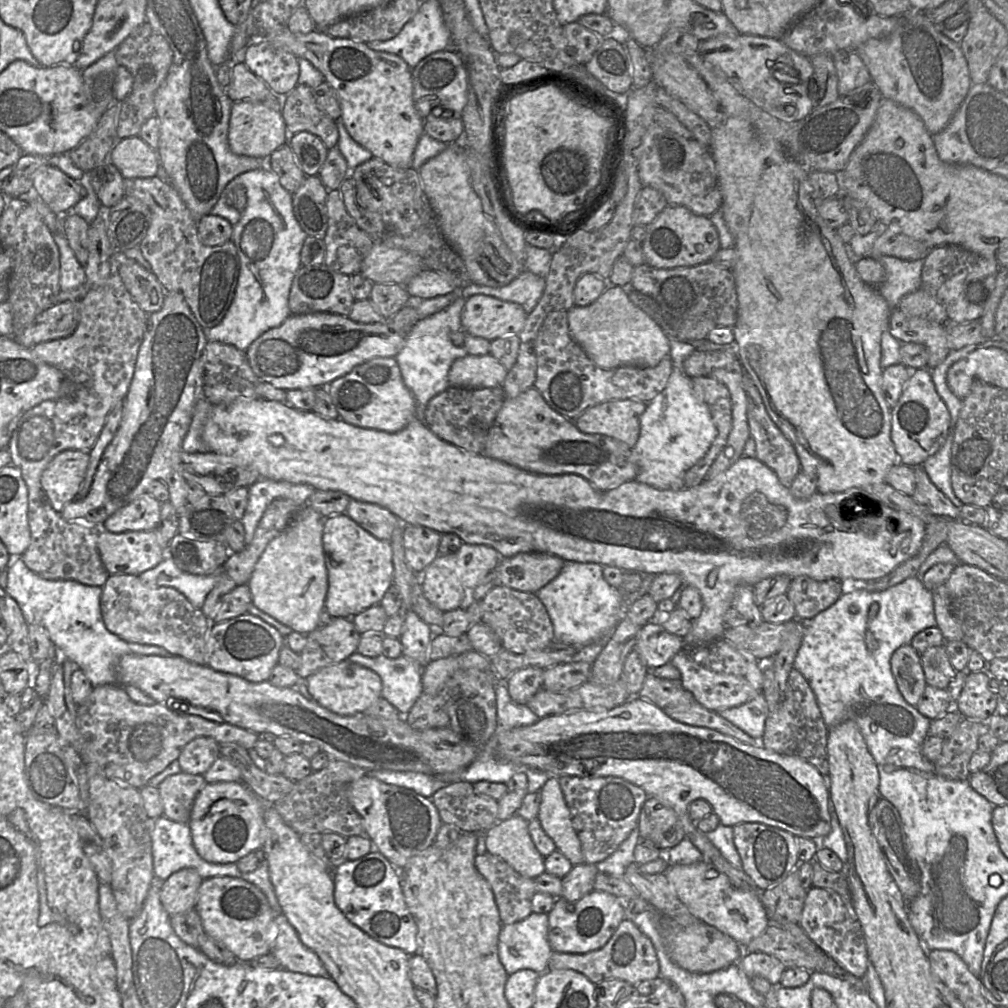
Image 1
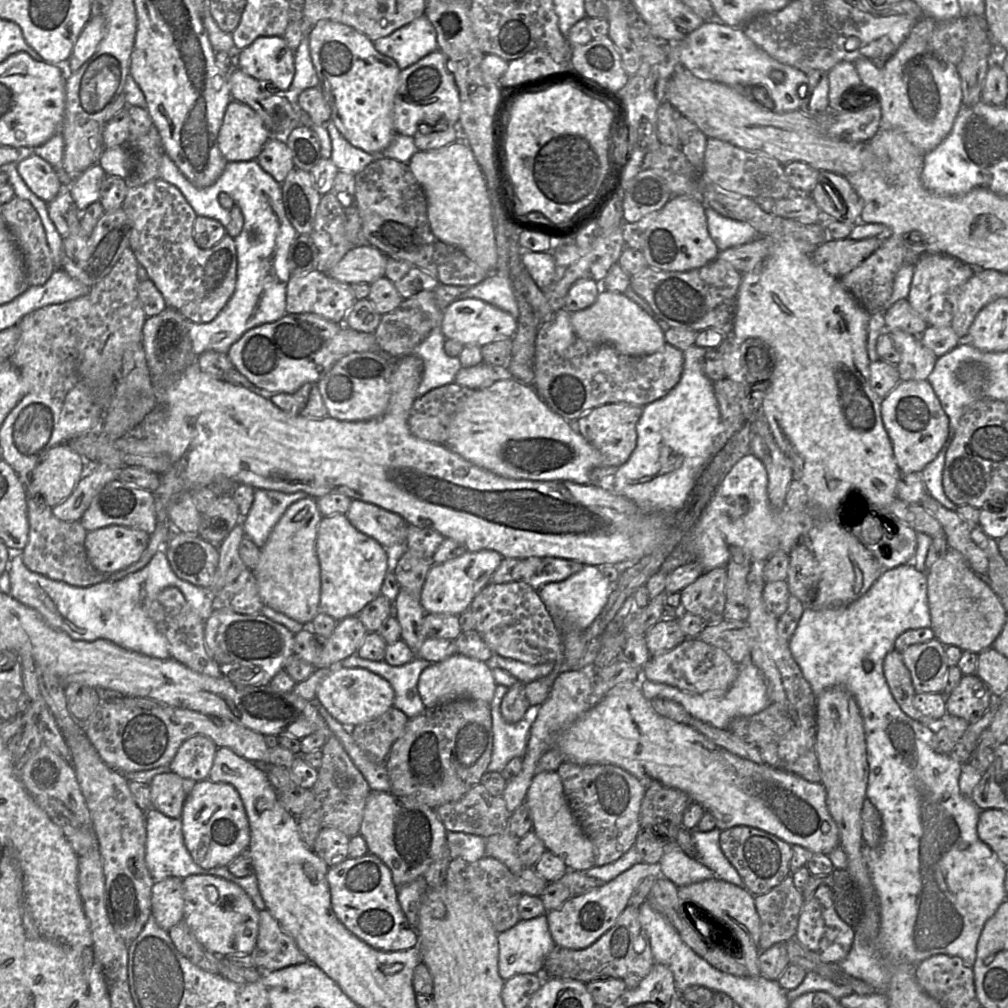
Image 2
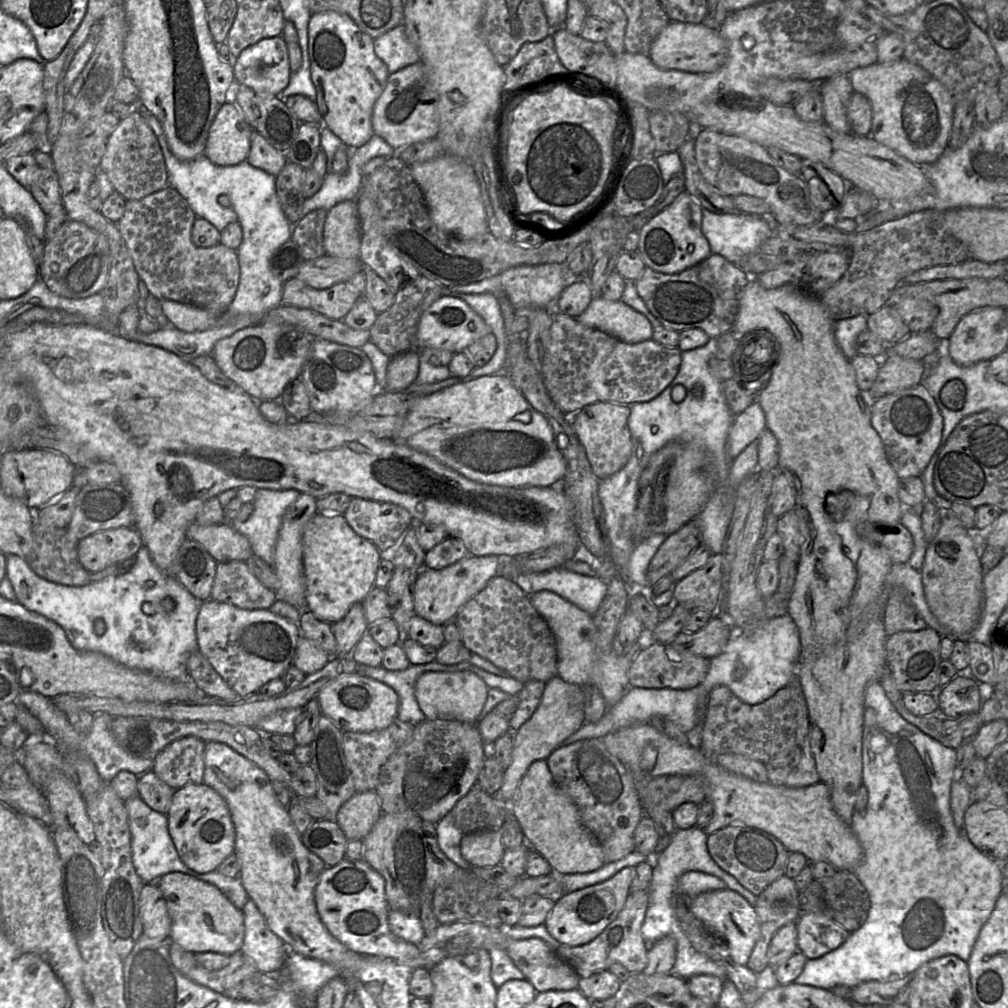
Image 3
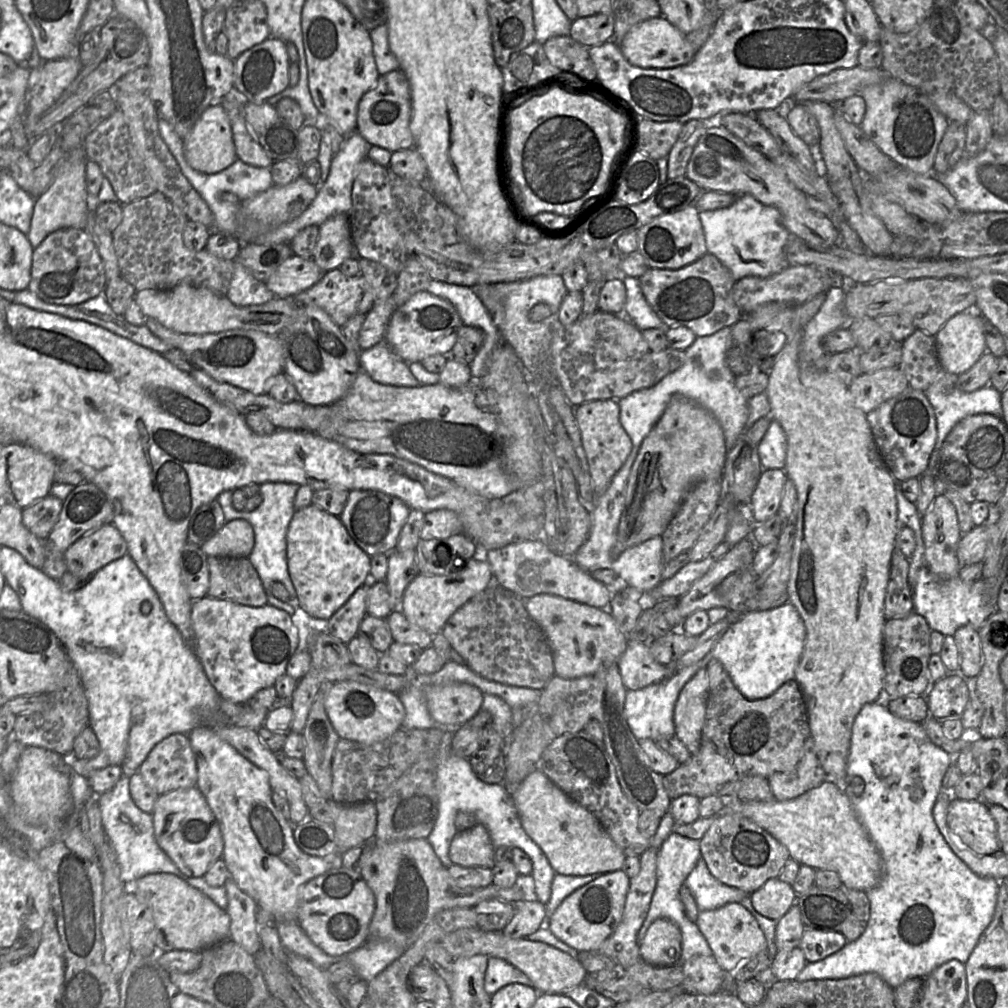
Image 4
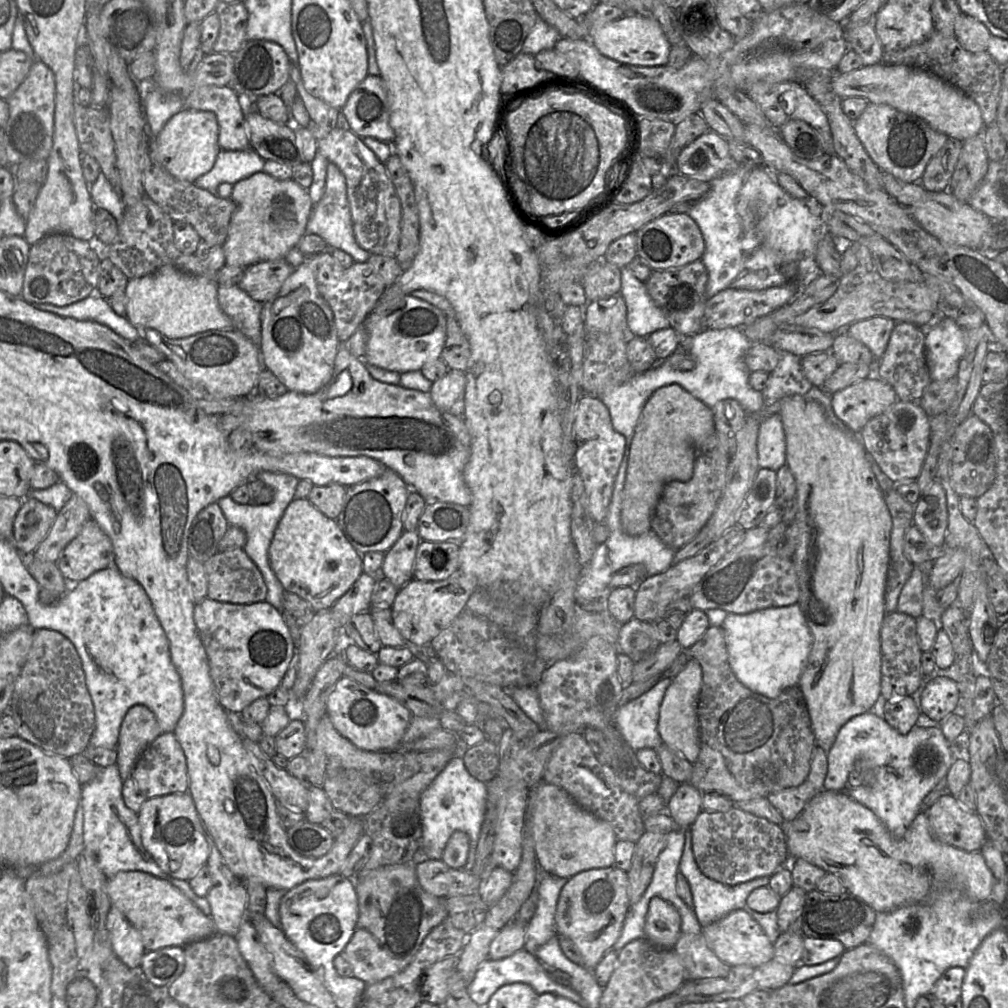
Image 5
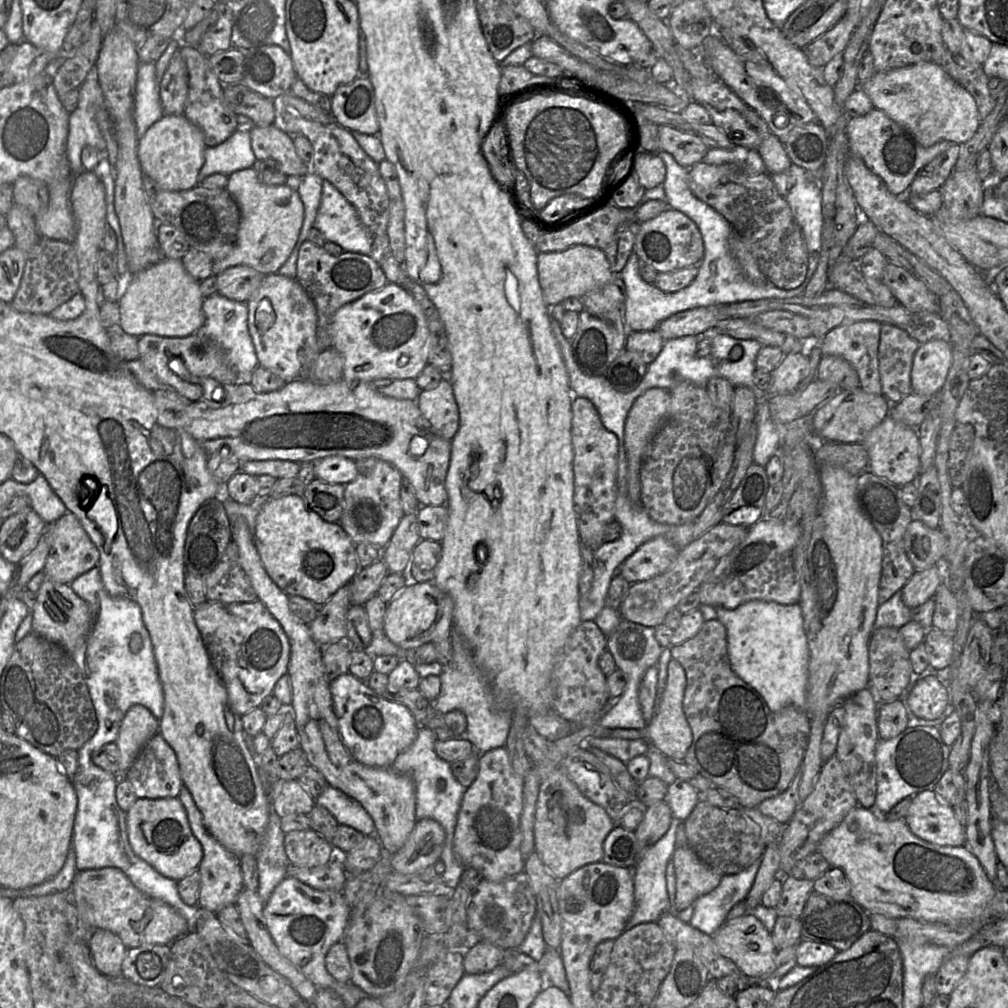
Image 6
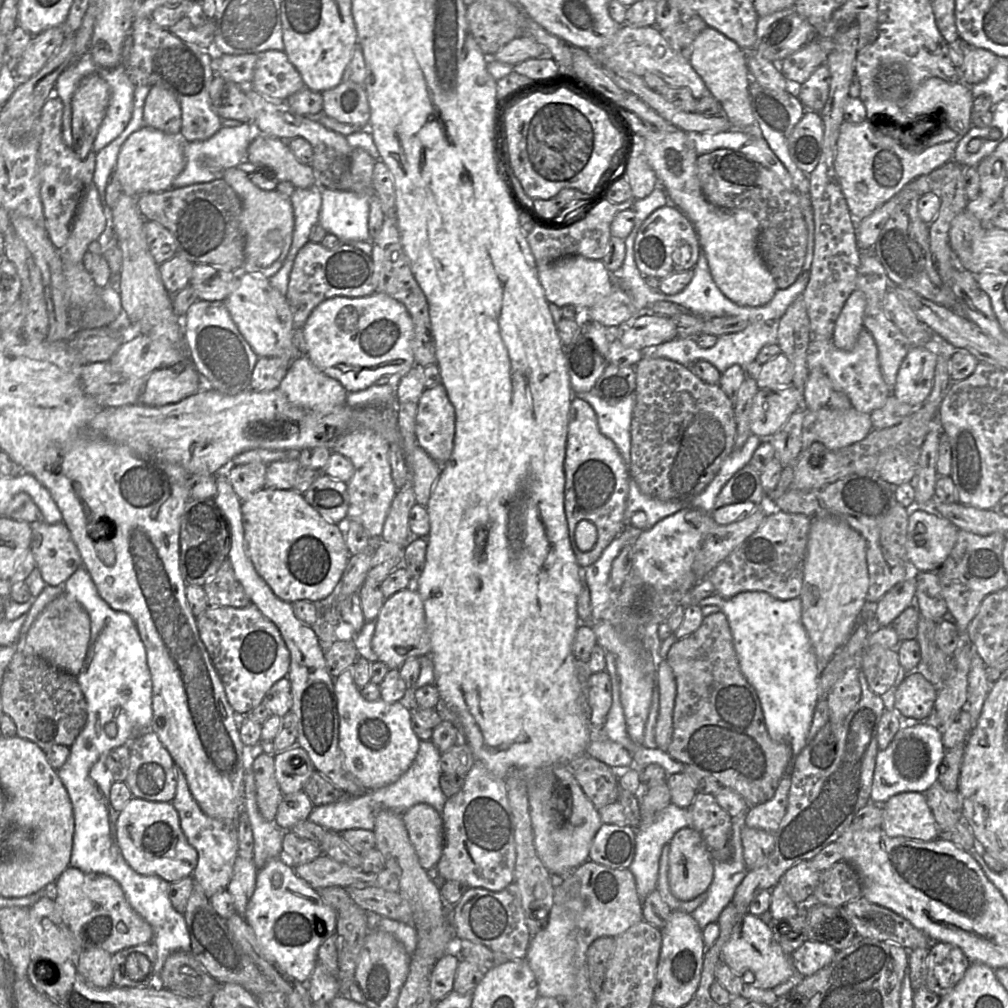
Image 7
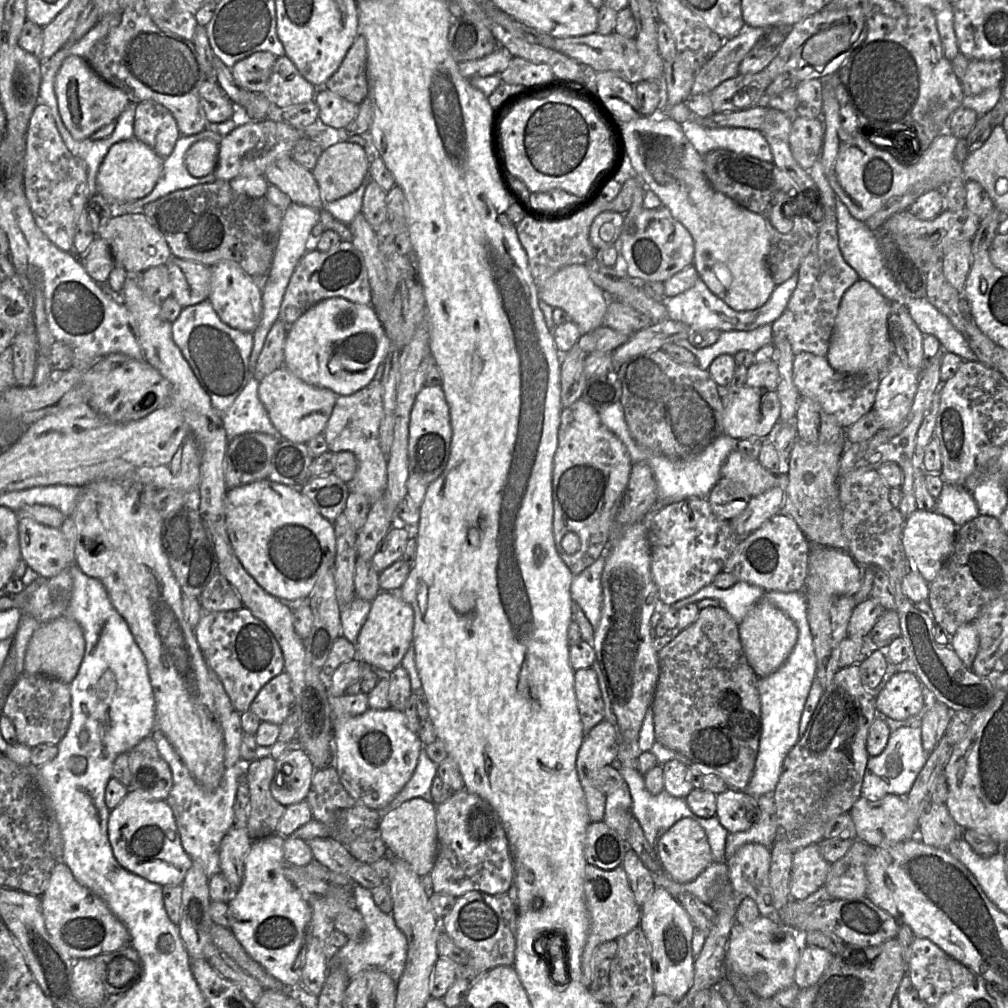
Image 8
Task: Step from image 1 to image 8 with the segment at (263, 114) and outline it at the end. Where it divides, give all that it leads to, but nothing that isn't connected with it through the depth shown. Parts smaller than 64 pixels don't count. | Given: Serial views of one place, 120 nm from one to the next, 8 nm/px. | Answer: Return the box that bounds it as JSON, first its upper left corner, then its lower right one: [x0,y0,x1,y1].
[96,138,164,203]

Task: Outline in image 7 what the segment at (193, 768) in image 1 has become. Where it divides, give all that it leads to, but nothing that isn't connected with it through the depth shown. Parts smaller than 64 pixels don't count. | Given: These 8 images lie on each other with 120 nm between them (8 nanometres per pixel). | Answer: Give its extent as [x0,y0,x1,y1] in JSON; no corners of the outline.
[125,730,177,802]

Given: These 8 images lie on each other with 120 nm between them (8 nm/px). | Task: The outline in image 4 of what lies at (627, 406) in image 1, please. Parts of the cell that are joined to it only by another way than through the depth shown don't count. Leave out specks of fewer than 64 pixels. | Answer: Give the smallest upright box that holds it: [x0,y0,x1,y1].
[575,399,632,496]

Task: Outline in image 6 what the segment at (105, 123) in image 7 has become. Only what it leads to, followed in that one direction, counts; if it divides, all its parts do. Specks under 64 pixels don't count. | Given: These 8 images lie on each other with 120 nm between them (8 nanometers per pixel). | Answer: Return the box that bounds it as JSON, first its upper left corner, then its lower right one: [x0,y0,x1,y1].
[133,62,164,139]

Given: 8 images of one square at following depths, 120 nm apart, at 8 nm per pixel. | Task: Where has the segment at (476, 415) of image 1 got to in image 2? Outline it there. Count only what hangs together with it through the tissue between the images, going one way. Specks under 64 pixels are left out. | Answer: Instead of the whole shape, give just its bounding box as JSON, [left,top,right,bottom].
[408,383,475,445]

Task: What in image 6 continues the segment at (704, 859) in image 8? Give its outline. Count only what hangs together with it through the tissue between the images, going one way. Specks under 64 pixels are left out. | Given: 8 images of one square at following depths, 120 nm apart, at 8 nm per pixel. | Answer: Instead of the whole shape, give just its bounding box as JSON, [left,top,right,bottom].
[671,845,722,911]

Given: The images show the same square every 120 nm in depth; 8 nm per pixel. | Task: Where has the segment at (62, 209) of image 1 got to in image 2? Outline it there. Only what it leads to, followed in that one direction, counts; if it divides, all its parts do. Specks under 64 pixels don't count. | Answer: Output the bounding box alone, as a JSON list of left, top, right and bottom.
[16,151,62,203]

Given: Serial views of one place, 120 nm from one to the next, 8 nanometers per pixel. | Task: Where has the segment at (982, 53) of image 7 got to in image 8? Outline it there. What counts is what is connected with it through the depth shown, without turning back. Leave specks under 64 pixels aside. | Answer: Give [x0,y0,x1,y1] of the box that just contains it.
[962,60,1005,96]

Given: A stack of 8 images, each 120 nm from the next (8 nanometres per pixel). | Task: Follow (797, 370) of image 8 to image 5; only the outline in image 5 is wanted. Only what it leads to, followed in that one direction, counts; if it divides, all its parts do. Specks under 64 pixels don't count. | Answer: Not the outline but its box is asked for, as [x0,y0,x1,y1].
[844,317,896,362]

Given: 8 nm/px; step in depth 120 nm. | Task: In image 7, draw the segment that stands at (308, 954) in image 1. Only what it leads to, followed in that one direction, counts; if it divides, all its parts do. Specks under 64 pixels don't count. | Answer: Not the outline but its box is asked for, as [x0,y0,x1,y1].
[171,766,238,899]

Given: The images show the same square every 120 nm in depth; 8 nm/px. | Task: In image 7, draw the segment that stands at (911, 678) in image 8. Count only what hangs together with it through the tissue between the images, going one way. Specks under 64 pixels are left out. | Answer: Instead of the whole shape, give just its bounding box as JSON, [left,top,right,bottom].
[893,672,938,721]

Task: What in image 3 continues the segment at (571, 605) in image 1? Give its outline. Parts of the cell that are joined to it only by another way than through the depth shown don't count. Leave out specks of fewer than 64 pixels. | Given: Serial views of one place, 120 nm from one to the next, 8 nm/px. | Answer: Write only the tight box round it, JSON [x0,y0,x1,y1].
[514,567,608,615]

